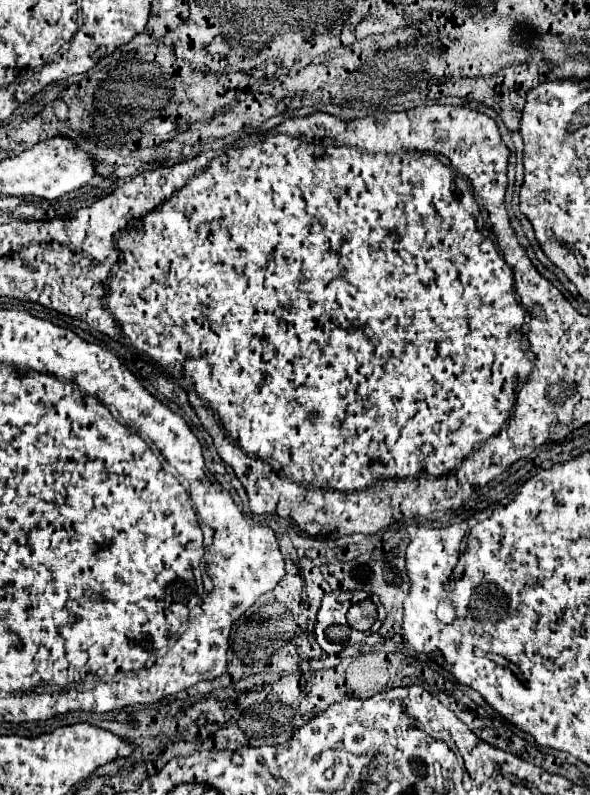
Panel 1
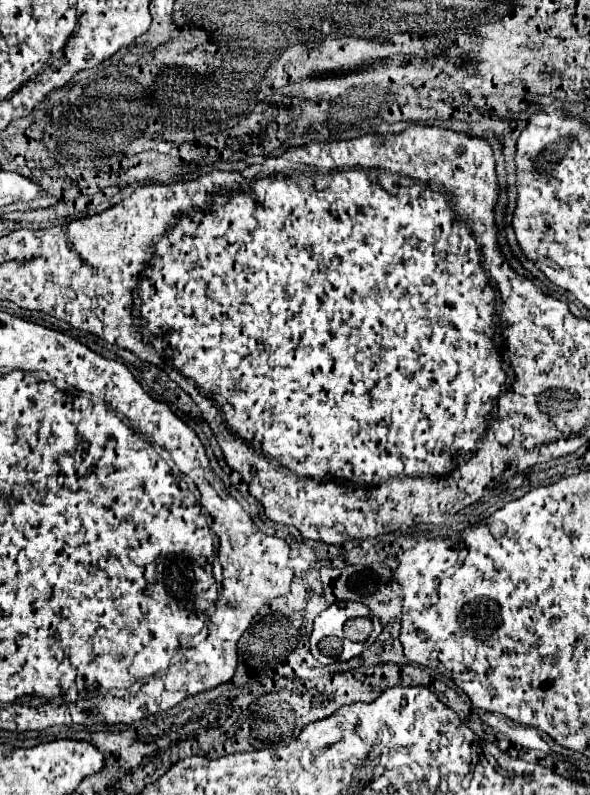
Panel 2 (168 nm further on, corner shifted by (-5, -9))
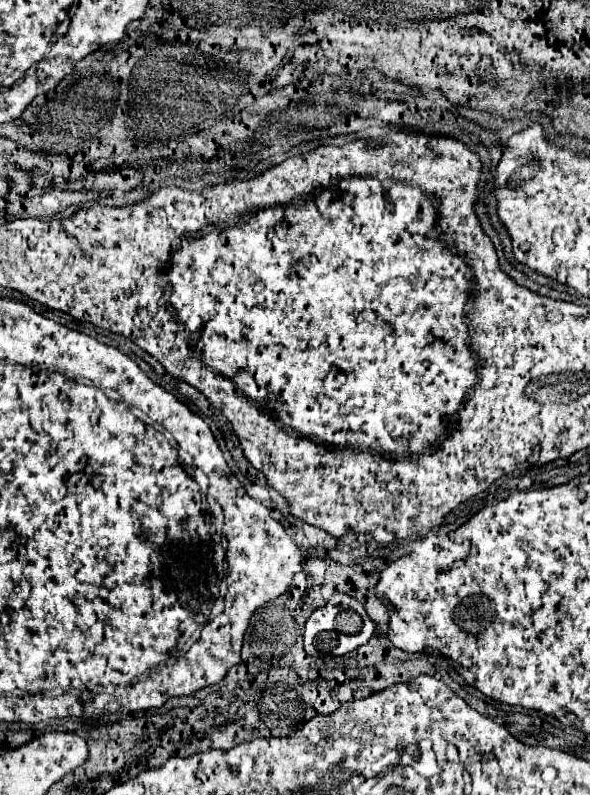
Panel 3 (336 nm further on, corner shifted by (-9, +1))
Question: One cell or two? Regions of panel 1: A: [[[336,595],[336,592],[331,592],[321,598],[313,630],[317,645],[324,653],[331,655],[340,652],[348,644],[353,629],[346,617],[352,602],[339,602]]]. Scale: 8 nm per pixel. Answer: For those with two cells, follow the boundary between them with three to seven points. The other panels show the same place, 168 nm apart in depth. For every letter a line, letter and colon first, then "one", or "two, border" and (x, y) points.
A: one

